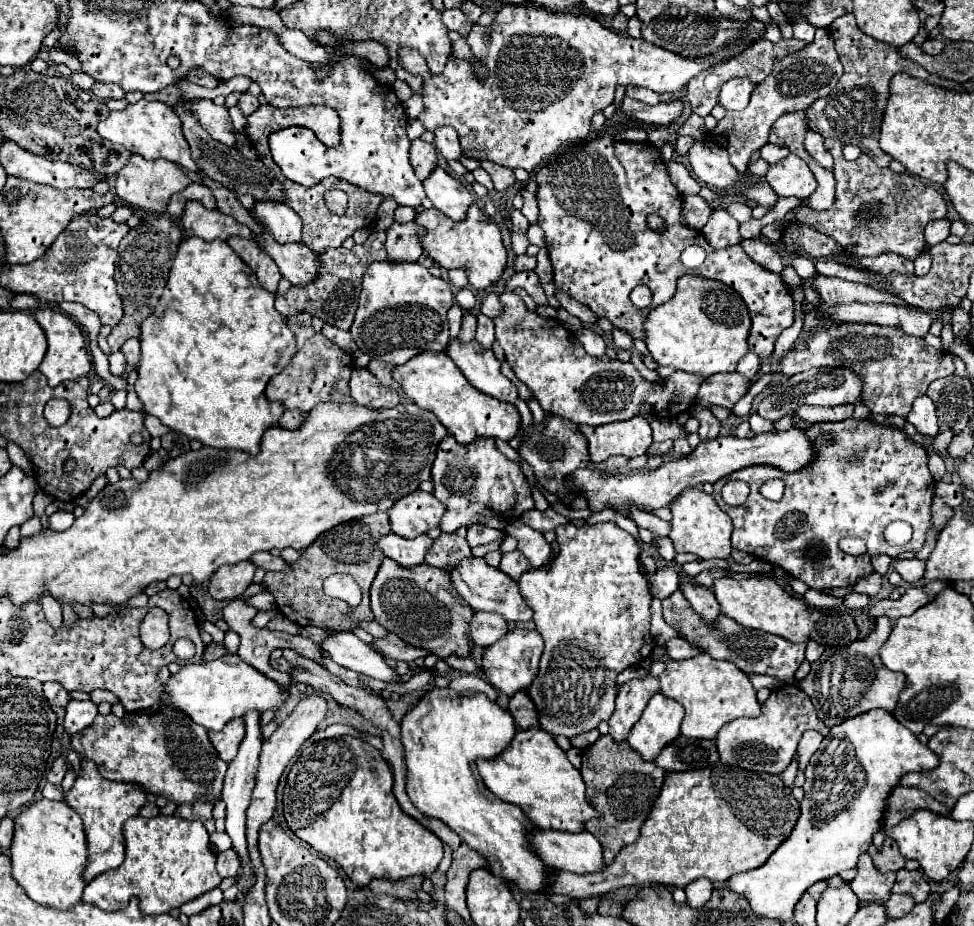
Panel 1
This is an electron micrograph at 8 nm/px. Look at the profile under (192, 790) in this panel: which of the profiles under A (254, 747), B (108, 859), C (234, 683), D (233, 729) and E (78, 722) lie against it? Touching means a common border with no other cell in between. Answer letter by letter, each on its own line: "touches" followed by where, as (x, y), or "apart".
A: touches (223, 781)
B: touches (111, 779)
C: touches (185, 714)
D: touches (215, 749)
E: touches (84, 728)

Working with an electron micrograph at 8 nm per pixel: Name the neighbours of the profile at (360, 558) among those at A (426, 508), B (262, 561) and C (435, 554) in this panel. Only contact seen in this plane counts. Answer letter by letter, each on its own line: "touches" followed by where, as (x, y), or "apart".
A: touches (389, 521)
B: touches (278, 570)
C: apart

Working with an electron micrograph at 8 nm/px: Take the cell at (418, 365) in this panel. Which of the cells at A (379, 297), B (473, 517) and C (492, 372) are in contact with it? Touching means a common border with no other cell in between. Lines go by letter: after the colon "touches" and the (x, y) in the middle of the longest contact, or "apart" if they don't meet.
A: touches (418, 354)
B: touches (470, 442)
C: touches (471, 383)

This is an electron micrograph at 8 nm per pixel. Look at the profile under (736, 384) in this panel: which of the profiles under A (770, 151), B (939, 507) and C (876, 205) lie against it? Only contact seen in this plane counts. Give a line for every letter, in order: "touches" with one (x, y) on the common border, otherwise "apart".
A: apart
B: apart
C: apart

